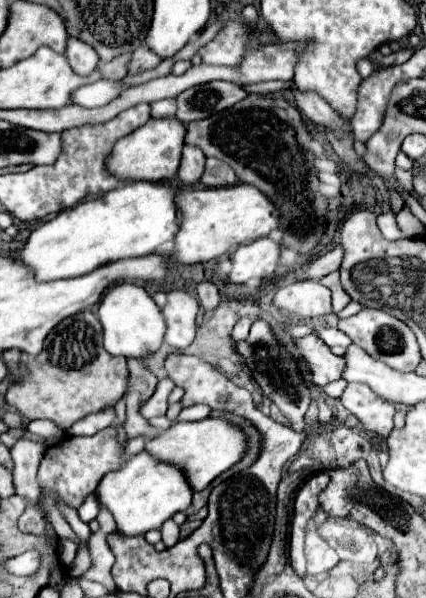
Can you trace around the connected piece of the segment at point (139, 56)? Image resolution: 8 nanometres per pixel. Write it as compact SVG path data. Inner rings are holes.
M141 46L139 50L133 52L133 60L129 64L129 74L137 74L149 68L155 68L163 58L159 58L157 54L151 54L151 50L147 50L147 46Z

